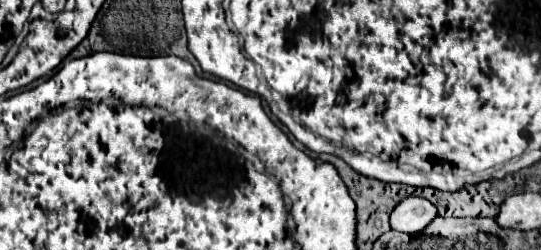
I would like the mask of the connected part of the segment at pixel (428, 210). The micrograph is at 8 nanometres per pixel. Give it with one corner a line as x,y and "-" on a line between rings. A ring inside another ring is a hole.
409,196
403,202
399,202
397,208
393,210
391,228
405,234
419,234
435,218
437,218
437,208
429,200

